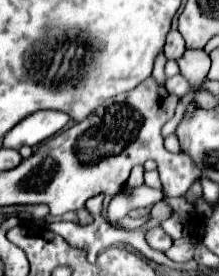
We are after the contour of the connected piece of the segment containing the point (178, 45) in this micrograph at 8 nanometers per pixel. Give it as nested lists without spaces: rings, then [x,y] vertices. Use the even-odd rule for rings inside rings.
[[[175,27],[167,35],[167,43],[165,43],[163,53],[165,53],[167,59],[173,59],[173,61],[177,61],[179,57],[183,57],[183,53],[185,53],[185,41],[183,41],[181,33]]]

